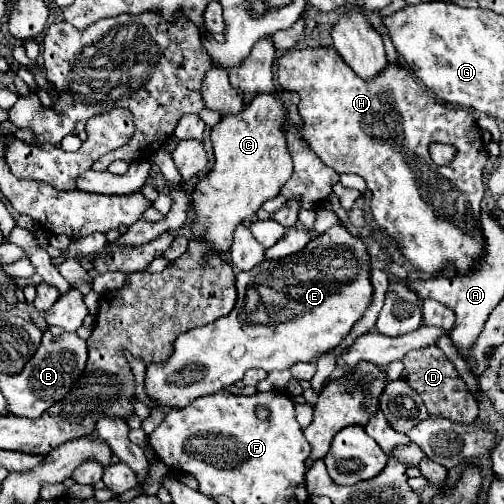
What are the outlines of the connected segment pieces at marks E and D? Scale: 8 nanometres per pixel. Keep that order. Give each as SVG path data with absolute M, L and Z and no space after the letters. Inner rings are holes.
M335 225L335 227L331 227L329 231L325 231L323 235L319 235L317 239L309 241L309 245L307 245L303 251L293 253L291 257L293 257L293 281L291 281L291 277L287 277L287 273L285 273L285 271L291 271L291 265L283 265L285 261L263 261L263 265L261 265L259 269L251 269L249 273L243 273L243 271L237 273L237 303L235 303L233 311L231 311L229 315L225 315L225 317L221 317L221 319L209 323L209 325L195 327L195 329L191 329L191 331L187 331L187 333L181 333L181 335L175 339L175 343L173 343L173 353L171 353L171 357L169 357L167 361L163 361L163 363L149 363L149 365L147 365L145 395L147 395L149 401L153 401L153 407L169 405L169 407L173 407L173 409L185 409L185 407L191 405L193 399L197 399L197 397L213 395L213 393L217 393L217 391L221 391L221 389L225 389L225 387L235 385L237 381L243 379L245 371L251 369L251 367L255 367L255 369L265 369L265 371L289 369L291 365L301 363L301 361L303 361L303 363L315 361L317 357L321 357L321 355L333 351L333 349L341 343L341 339L351 331L351 327L363 317L363 313L365 313L365 309L367 309L367 305L369 305L369 301L371 301L371 293L373 293L371 281L369 281L369 253L367 253L363 241L357 239L357 237L353 237L353 235L349 235L349 231L347 231L343 225ZM257 289L267 289L267 307L261 303L261 297L259 297Z
M437 345L409 351L403 357L403 363L405 363L405 371L401 379L421 395L429 415L445 417L457 423L473 423L478 418L479 406L475 397L466 390L465 381L458 374L455 365L441 353Z

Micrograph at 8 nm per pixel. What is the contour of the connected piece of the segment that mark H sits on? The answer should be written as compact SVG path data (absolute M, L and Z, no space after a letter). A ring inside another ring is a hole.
M327 47L327 49L291 49L287 53L281 55L279 59L279 85L283 89L293 89L299 93L301 101L297 105L299 109L299 117L303 119L303 127L301 127L301 135L303 139L309 143L309 147L323 159L325 165L337 169L337 173L357 173L365 179L367 183L367 189L371 191L371 211L373 211L373 217L375 221L387 229L387 233L391 237L395 237L397 245L399 245L399 251L411 261L413 267L421 269L421 271L429 271L429 273L435 273L447 265L453 265L457 269L457 273L467 273L469 269L473 269L477 257L483 253L483 235L481 235L481 225L479 225L479 203L483 199L483 193L485 193L485 187L483 187L483 169L485 169L485 163L489 159L487 151L485 151L485 145L481 141L481 133L479 133L479 127L477 127L477 119L471 111L467 109L451 109L451 107L445 107L441 103L437 103L415 79L411 79L411 75L403 69L403 67L397 67L397 65L387 65L387 69L373 81L363 81L359 79L353 69L349 69L349 65L337 55L337 51L333 47ZM431 143L451 143L457 147L457 155L455 159L445 165L445 167L439 167L431 161L429 157L429 145Z

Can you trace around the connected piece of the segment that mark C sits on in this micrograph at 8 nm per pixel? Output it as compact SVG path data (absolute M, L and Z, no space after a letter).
M277 93L257 95L241 113L221 117L221 121L211 129L215 165L197 181L191 193L191 209L195 219L189 223L189 229L197 239L209 243L213 253L223 255L229 251L235 227L253 217L261 205L267 199L273 199L289 179L291 155L283 133L285 115L285 105Z

